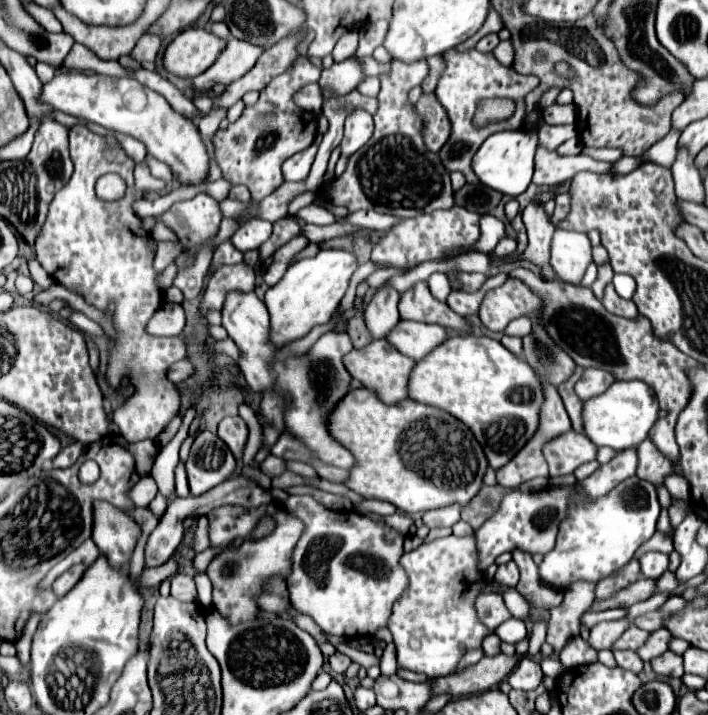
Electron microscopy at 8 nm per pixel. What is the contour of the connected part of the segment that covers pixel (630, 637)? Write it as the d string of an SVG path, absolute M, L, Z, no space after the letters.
M632 626L632 628L628 628L628 630L616 640L616 644L614 644L612 648L622 648L622 650L624 650L624 648L632 648L632 650L638 650L640 646L644 646L646 640L648 640L648 632Z

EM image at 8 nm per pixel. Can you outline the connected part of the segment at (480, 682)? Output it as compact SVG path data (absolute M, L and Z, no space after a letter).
M498 654L498 656L484 656L478 664L466 668L460 674L450 674L444 678L438 678L434 684L434 696L448 692L452 698L484 692L492 686L498 686L520 662L520 654Z

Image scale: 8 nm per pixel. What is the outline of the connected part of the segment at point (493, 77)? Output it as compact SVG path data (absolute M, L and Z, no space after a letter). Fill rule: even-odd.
M446 50L444 60L446 60L446 70L444 70L444 74L442 74L442 78L436 86L436 96L450 116L452 134L450 134L450 140L444 144L444 148L440 150L438 156L440 156L442 164L446 166L446 170L460 170L470 184L480 184L476 174L470 168L472 156L476 154L480 144L490 134L500 132L500 130L518 130L522 126L522 118L524 118L524 112L526 112L524 98L526 98L528 92L532 92L538 86L538 78L518 74L512 66L502 66L492 54L482 54L478 50L468 50L468 52ZM482 98L510 98L516 104L516 112L506 120L492 122L484 128L476 128L472 124L472 118L474 118L476 102L482 100Z

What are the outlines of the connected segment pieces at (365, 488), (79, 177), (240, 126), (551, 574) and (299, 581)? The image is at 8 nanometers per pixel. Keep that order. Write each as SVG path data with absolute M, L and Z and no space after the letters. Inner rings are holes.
M368 388L348 390L348 394L340 400L340 406L332 410L332 422L328 422L328 430L332 430L332 438L336 438L336 442L348 448L356 458L356 466L352 466L352 470L348 472L344 486L360 494L362 498L386 500L394 504L400 512L410 516L454 502L464 506L478 494L482 486L482 476L488 468L486 456L478 440L460 420L456 420L444 410L420 404L410 398L396 406L388 406Z
M84 126L70 130L70 158L74 162L72 178L50 202L44 230L40 230L40 238L36 238L36 256L50 276L84 296L92 306L100 310L108 304L116 306L114 322L118 336L114 338L116 346L110 358L108 382L114 384L114 380L120 380L124 374L132 374L136 394L134 391L112 412L112 421L128 442L154 440L180 408L180 392L164 374L170 364L186 356L186 350L178 336L154 338L144 330L152 314L160 308L162 290L156 286L158 272L152 268L154 254L148 250L152 238L132 210L132 202L142 198L142 190L134 190L134 160L128 158L120 146L116 148L112 134L98 136ZM108 172L116 172L128 184L124 198L116 202L104 202L94 194L96 180Z
M300 58L298 64L260 90L260 98L256 104L246 106L240 118L228 128L218 128L212 136L214 144L214 160L222 170L222 178L232 186L242 184L250 190L252 200L262 200L270 196L282 182L282 162L292 154L308 148L316 136L316 116L298 108L292 100L294 92L310 82L318 82L320 68L312 66L308 58Z
M632 476L612 488L604 498L576 500L568 508L568 518L560 522L560 534L552 552L544 554L540 568L540 580L554 588L568 588L578 580L600 582L616 568L628 564L634 552L652 538L660 514L660 502L656 488L648 480Z
M290 496L284 506L306 524L306 530L294 548L294 566L292 574L288 576L288 594L292 606L300 614L308 614L322 630L332 636L346 640L352 640L356 636L374 636L388 624L396 598L408 590L408 576L400 566L400 558L404 554L404 534L388 526L384 520L372 520L358 512L354 518L348 512L328 510L312 496Z

